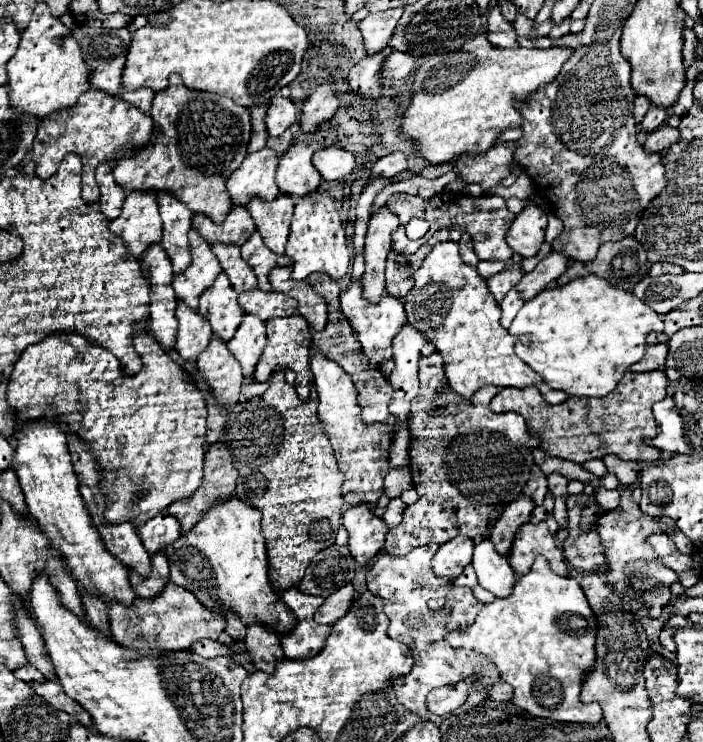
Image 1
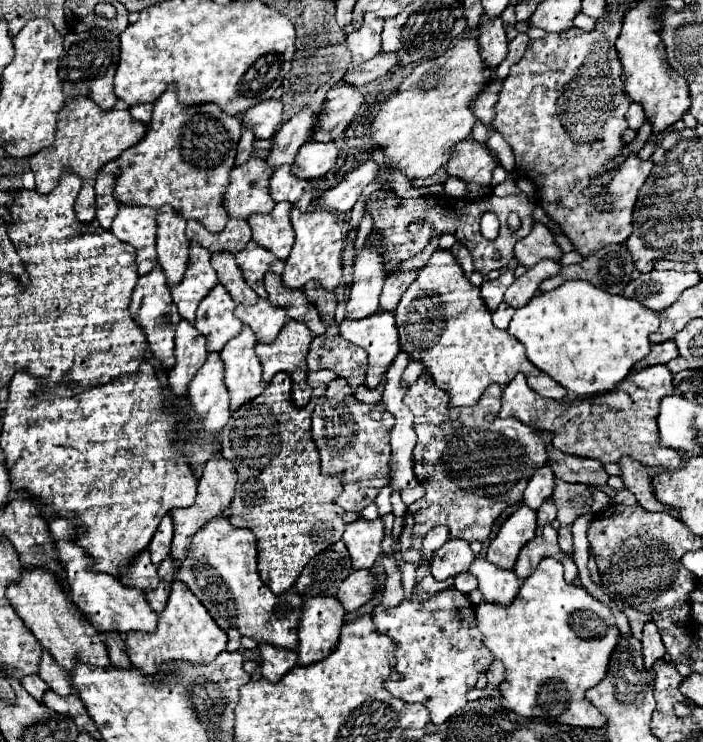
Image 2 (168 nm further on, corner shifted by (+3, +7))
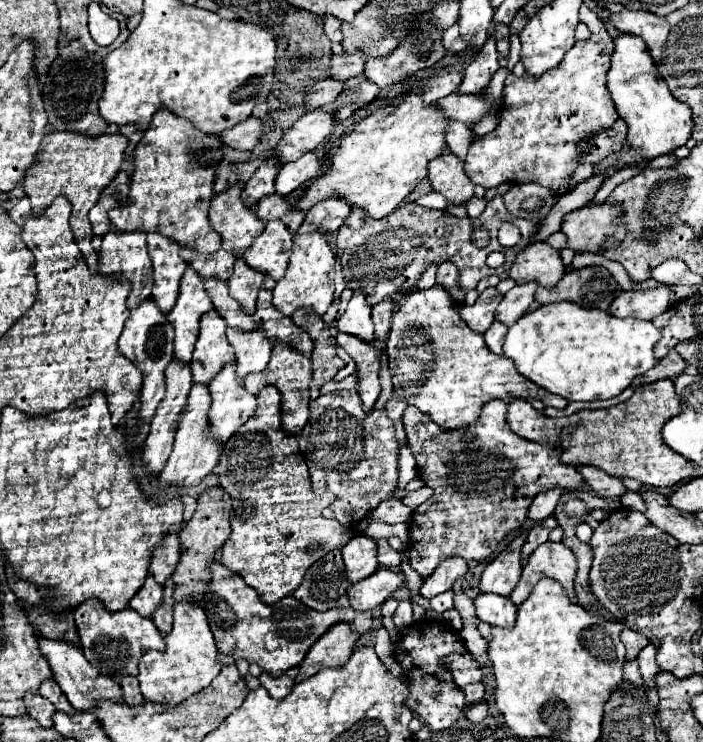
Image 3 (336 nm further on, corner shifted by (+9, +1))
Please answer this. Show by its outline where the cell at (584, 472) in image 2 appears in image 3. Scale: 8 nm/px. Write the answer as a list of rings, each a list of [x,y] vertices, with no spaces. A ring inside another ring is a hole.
[[[583,465],[583,467],[577,467],[577,469],[583,475],[589,489],[599,493],[601,497],[621,497],[627,491],[625,485],[621,483],[621,479],[615,479],[615,477],[603,473],[603,469],[595,469],[591,465]]]

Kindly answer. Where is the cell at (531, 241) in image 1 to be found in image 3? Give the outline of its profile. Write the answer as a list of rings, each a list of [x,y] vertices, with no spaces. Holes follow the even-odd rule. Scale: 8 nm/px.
[[[531,243],[527,245],[515,259],[509,277],[515,283],[535,281],[547,289],[555,287],[565,275],[565,265],[559,257],[559,251],[547,243]]]

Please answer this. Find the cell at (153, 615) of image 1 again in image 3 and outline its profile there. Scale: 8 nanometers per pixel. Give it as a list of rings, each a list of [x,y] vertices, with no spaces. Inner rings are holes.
[[[181,601],[175,605],[175,621],[173,631],[165,637],[167,649],[161,651],[147,651],[139,661],[139,685],[145,701],[179,705],[187,697],[203,691],[211,685],[211,681],[221,673],[221,665],[217,663],[217,647],[213,633],[207,623],[207,615],[193,607],[189,601]]]

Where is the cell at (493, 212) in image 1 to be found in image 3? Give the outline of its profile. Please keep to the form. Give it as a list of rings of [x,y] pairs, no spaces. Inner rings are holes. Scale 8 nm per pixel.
[[[501,197],[491,199],[487,203],[487,209],[477,219],[467,217],[467,251],[461,251],[461,247],[463,247],[461,243],[463,243],[465,235],[461,233],[459,223],[461,221],[455,219],[453,215],[449,215],[447,211],[425,209],[425,207],[419,207],[417,203],[407,203],[383,219],[371,219],[367,213],[363,213],[363,209],[351,209],[351,213],[349,213],[347,221],[343,223],[343,227],[339,229],[339,237],[335,241],[335,257],[341,259],[343,279],[345,279],[347,287],[351,291],[359,289],[361,293],[365,293],[367,303],[371,307],[381,301],[387,301],[387,299],[401,301],[411,289],[417,287],[421,273],[431,263],[439,265],[443,261],[453,261],[459,269],[459,287],[463,291],[469,291],[469,289],[475,289],[483,277],[503,275],[505,271],[509,271],[517,253],[529,245],[529,239],[533,237],[533,233],[537,229],[535,223],[509,215]],[[505,221],[515,223],[521,231],[521,241],[515,247],[503,247],[497,241],[497,231],[499,231],[501,223],[505,223]],[[477,227],[485,227],[491,233],[491,243],[485,249],[477,249],[471,241],[471,233]],[[493,251],[501,251],[505,255],[505,263],[499,269],[491,269],[485,263],[487,255]]]

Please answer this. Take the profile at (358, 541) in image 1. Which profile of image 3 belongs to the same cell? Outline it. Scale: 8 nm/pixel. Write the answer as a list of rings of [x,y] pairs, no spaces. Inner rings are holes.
[[[365,535],[353,537],[343,547],[343,561],[345,561],[347,577],[351,583],[367,579],[369,575],[373,575],[379,569],[375,541],[371,537],[365,537]]]

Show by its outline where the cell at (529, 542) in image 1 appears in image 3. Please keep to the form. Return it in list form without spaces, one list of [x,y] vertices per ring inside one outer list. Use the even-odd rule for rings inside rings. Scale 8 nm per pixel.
[[[551,541],[543,543],[541,547],[537,547],[533,551],[527,565],[523,567],[521,581],[517,583],[517,587],[513,589],[509,599],[519,607],[523,601],[527,601],[535,583],[543,577],[551,577],[551,579],[559,581],[567,589],[571,601],[577,601],[575,589],[573,589],[575,555],[563,543],[551,543]]]

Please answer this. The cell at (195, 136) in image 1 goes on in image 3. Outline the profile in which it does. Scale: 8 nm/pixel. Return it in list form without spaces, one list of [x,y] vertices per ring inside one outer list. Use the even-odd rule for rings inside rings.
[[[167,109],[155,113],[149,129],[135,149],[131,193],[123,207],[109,211],[113,231],[163,233],[181,247],[211,255],[221,249],[221,237],[209,227],[207,205],[213,197],[213,175],[221,161],[223,145],[217,135],[197,131],[187,119]]]

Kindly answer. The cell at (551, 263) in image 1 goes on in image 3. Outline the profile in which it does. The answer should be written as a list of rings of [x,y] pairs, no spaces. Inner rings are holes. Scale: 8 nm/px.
[[[525,283],[525,285],[515,285],[509,293],[505,293],[503,301],[497,307],[497,315],[495,319],[507,327],[511,327],[525,311],[527,307],[533,303],[535,299],[535,291],[537,291],[537,283]]]

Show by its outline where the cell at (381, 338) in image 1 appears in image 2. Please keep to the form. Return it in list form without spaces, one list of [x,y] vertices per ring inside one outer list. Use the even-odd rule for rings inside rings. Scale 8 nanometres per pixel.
[[[377,311],[365,319],[343,319],[339,335],[367,351],[369,365],[365,385],[375,389],[401,349],[395,315],[391,311]]]

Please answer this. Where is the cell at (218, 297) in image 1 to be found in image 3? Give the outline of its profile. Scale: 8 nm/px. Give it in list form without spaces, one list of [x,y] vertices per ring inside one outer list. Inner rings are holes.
[[[215,311],[205,313],[205,317],[201,319],[201,333],[195,343],[193,361],[191,361],[193,383],[209,385],[209,381],[227,363],[235,361],[235,351],[227,343],[225,329],[227,329],[225,321]]]

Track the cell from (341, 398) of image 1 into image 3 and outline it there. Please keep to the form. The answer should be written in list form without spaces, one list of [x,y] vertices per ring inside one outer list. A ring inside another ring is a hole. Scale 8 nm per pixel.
[[[339,391],[321,395],[315,401],[309,403],[309,421],[303,427],[303,431],[297,435],[299,451],[307,461],[311,485],[315,493],[331,491],[335,493],[337,501],[323,513],[325,517],[335,517],[345,527],[355,527],[365,519],[365,515],[383,501],[383,497],[391,497],[391,493],[397,489],[397,453],[399,443],[395,441],[395,425],[387,417],[385,411],[371,411],[365,413],[361,409],[361,399],[357,393],[351,391]]]

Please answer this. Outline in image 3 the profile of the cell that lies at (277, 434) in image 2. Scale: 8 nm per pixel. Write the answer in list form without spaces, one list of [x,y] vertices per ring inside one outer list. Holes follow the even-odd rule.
[[[265,387],[257,395],[257,409],[255,415],[239,429],[223,447],[219,457],[219,485],[231,495],[233,499],[233,513],[231,513],[231,537],[225,541],[221,549],[221,563],[241,575],[249,587],[253,587],[261,601],[273,605],[275,601],[291,595],[303,581],[307,569],[325,557],[329,551],[343,547],[353,533],[343,527],[337,519],[325,519],[321,513],[335,501],[335,495],[326,492],[321,495],[311,491],[311,479],[307,465],[297,449],[297,439],[287,435],[281,429],[281,395],[275,387]]]

